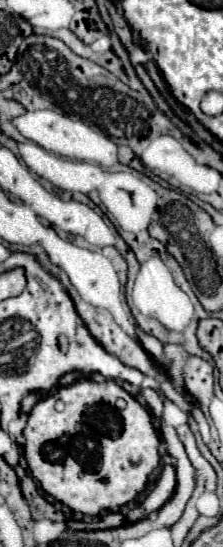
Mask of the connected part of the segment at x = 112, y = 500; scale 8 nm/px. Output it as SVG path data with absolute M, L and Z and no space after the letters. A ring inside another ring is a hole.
M81 381L69 387L61 387L53 395L41 399L29 413L27 427L23 429L25 445L23 455L29 465L29 471L35 481L57 501L69 509L97 517L103 511L119 511L123 505L129 505L141 495L149 483L149 475L159 467L159 437L151 423L147 409L133 399L123 387L115 381ZM125 399L127 407L117 409L115 401Z

